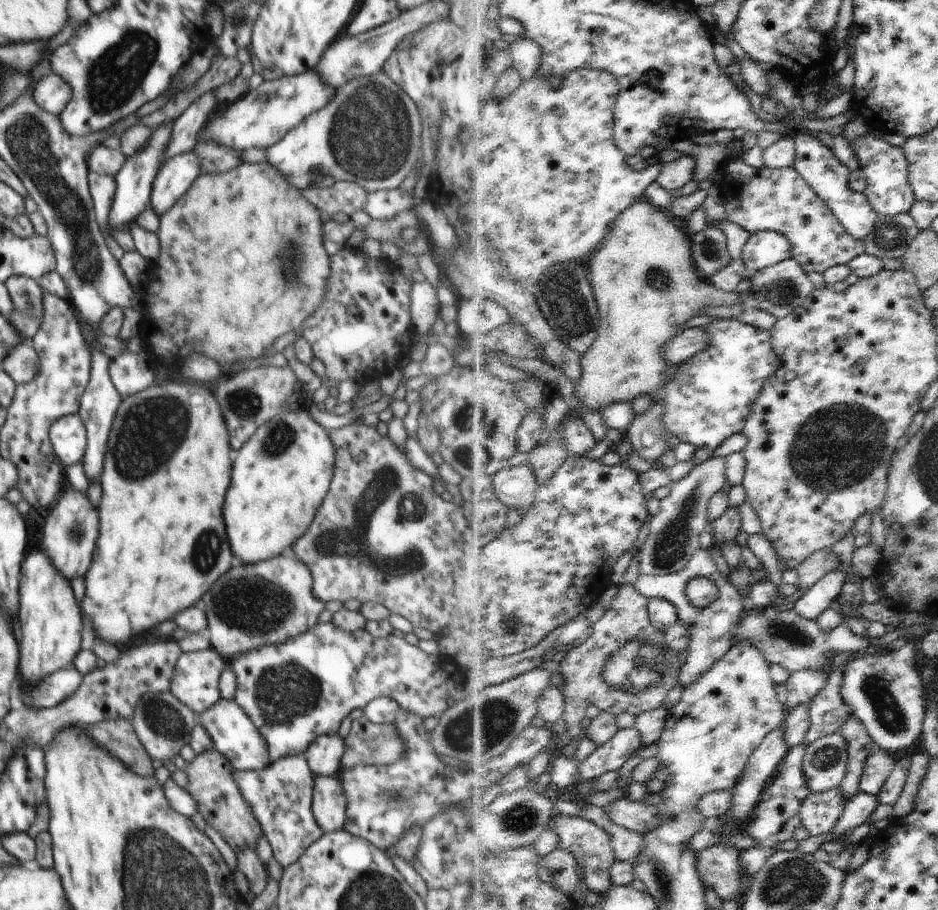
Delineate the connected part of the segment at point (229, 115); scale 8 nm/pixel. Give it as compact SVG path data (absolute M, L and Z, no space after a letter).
M305 70L303 73L295 73L292 75L281 76L278 80L265 80L254 90L249 91L238 101L220 106L216 116L208 118L203 125L204 130L199 132L208 142L216 142L216 144L224 144L228 148L234 150L246 150L252 148L268 148L280 142L290 130L296 128L307 116L314 114L321 108L326 108L332 96L332 90L320 76L316 70Z

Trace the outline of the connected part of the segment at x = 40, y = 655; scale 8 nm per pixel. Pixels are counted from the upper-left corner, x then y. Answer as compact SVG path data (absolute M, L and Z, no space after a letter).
M34 550L21 566L20 608L18 608L18 673L25 687L32 686L48 674L68 666L80 650L82 610L70 580L66 580L50 562L44 550Z

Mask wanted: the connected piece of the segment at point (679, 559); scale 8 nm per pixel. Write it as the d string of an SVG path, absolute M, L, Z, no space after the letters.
M724 457L711 458L698 465L692 474L675 482L670 494L661 502L661 511L650 524L651 532L641 549L641 575L668 575L682 572L698 550L700 536L710 532L710 503L728 482L728 460Z

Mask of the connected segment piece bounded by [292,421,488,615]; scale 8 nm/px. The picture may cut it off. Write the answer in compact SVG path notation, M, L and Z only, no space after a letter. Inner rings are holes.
M352 421L350 425L328 431L330 440L336 449L335 468L330 490L324 498L324 504L318 508L314 522L308 532L300 536L292 550L294 554L312 570L314 578L313 594L322 602L346 602L359 600L361 603L373 601L384 604L392 614L454 614L454 598L458 596L454 588L448 590L448 584L418 584L422 574L456 574L460 570L460 558L466 550L464 542L488 542L488 532L470 532L464 503L455 496L445 497L434 492L434 478L426 472L414 468L406 456L405 448L392 444L388 434L381 435L376 428ZM430 598L436 598L430 602Z

